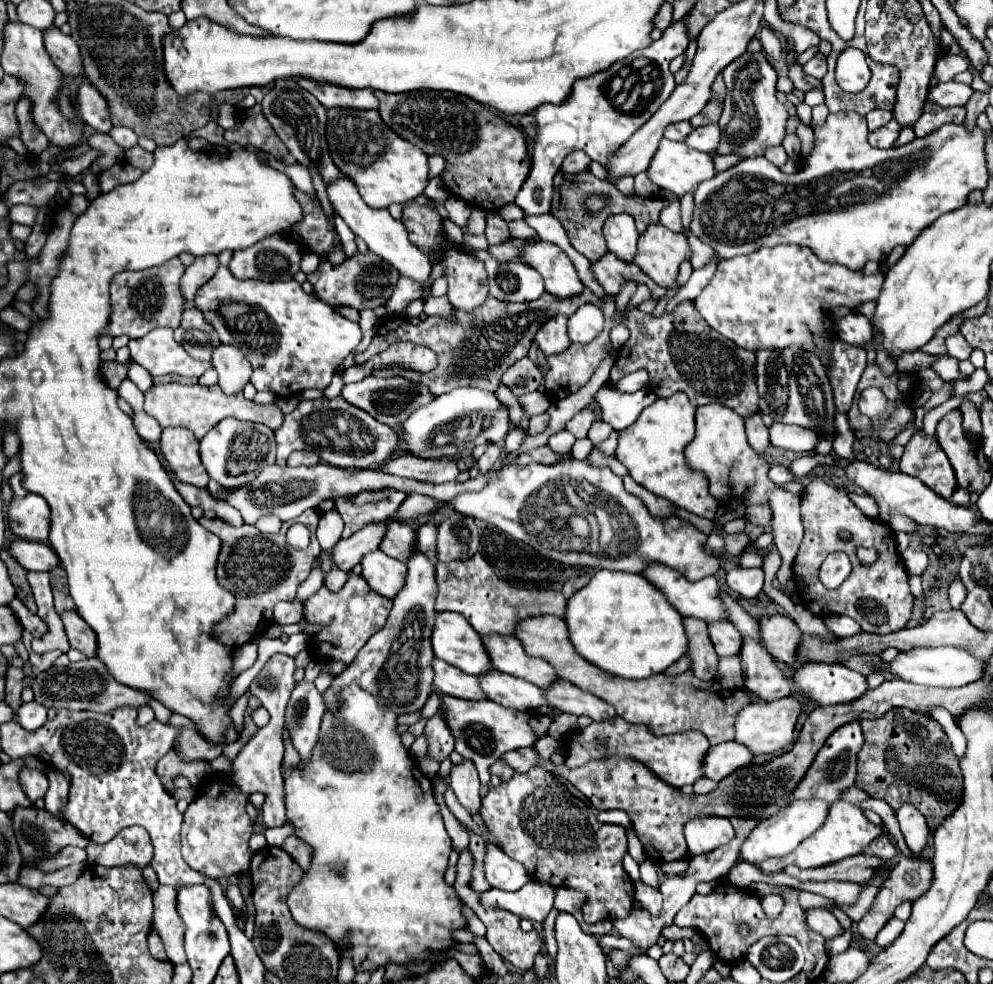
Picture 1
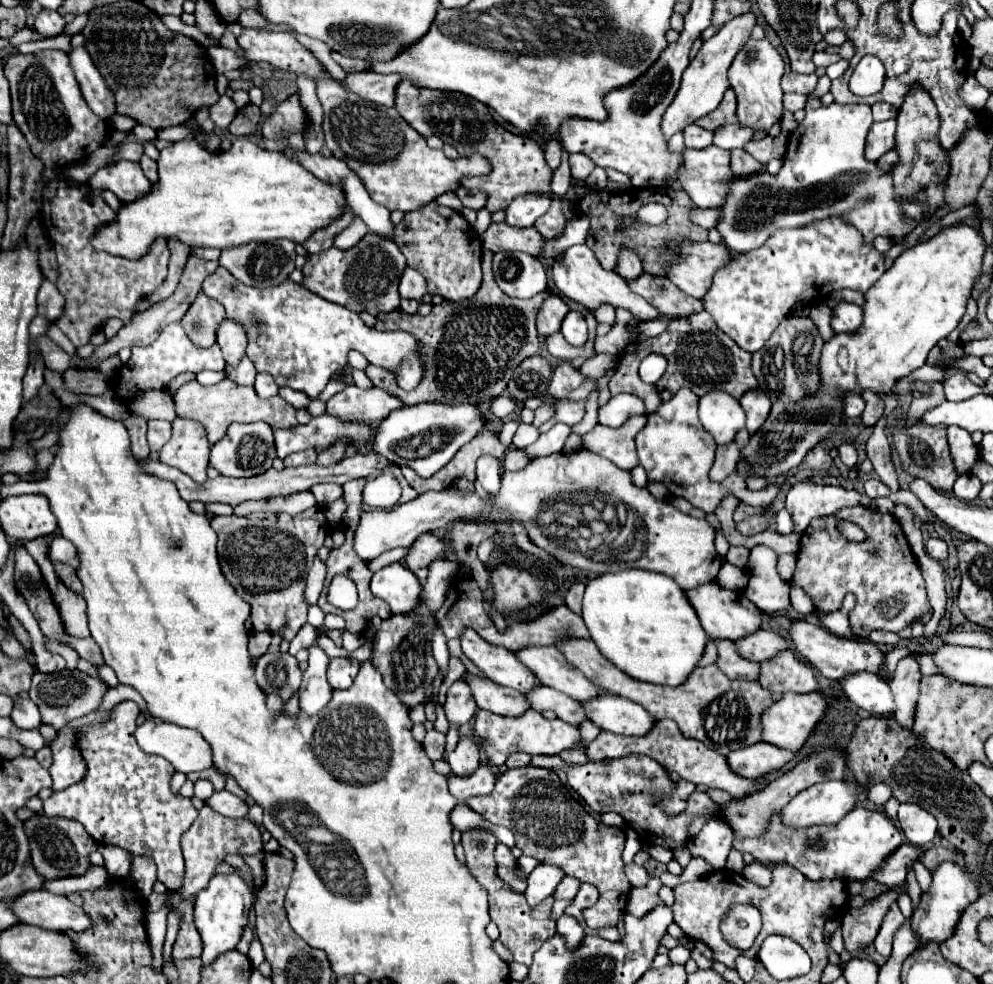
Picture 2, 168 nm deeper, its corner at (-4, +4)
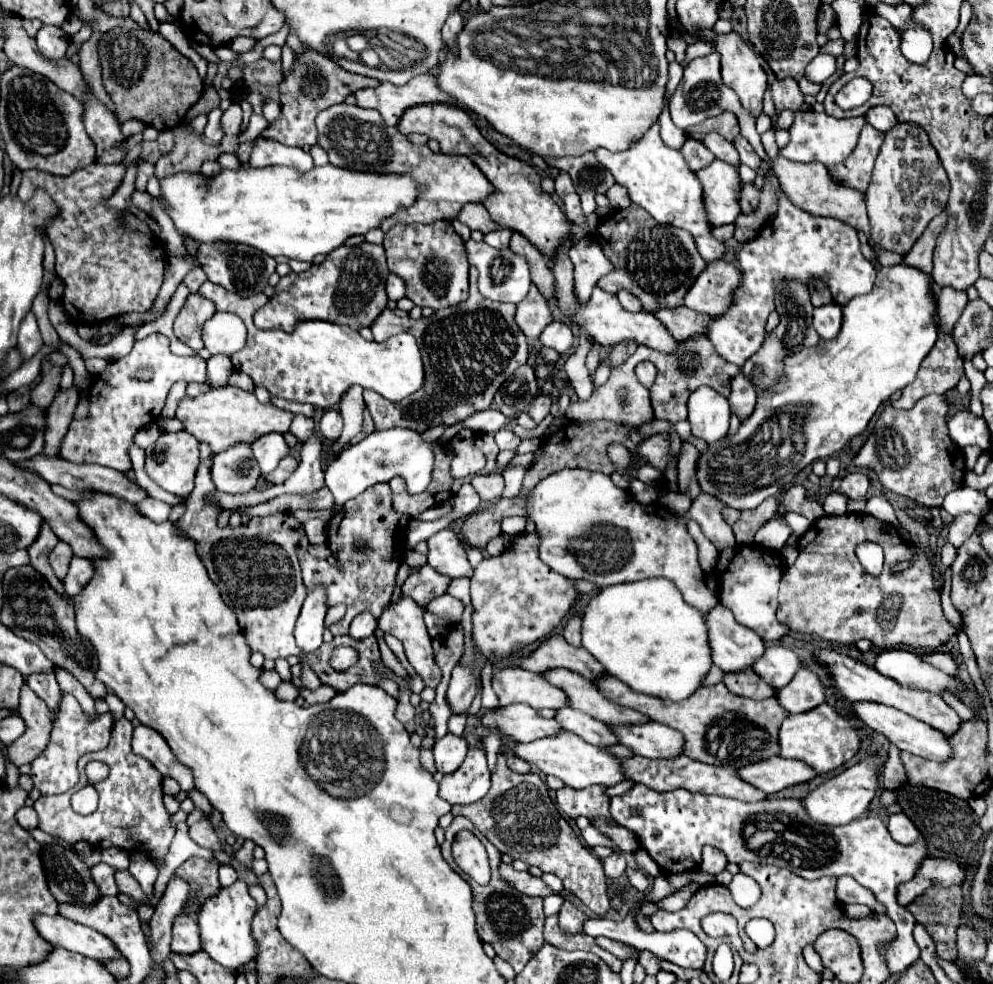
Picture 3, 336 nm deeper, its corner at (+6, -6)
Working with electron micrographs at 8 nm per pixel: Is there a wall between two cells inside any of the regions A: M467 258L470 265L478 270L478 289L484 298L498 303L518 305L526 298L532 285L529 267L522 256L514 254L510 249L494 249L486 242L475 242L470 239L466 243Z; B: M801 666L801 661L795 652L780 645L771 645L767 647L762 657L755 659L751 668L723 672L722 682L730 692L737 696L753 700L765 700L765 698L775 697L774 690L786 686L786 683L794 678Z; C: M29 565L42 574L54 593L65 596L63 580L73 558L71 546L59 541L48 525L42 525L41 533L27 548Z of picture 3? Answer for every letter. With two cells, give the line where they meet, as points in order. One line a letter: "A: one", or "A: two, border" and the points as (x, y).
A: one
B: two, border (751, 668), (764, 681), (775, 688)
C: two, border (59, 541), (49, 552), (47, 559), (53, 573), (62, 581)

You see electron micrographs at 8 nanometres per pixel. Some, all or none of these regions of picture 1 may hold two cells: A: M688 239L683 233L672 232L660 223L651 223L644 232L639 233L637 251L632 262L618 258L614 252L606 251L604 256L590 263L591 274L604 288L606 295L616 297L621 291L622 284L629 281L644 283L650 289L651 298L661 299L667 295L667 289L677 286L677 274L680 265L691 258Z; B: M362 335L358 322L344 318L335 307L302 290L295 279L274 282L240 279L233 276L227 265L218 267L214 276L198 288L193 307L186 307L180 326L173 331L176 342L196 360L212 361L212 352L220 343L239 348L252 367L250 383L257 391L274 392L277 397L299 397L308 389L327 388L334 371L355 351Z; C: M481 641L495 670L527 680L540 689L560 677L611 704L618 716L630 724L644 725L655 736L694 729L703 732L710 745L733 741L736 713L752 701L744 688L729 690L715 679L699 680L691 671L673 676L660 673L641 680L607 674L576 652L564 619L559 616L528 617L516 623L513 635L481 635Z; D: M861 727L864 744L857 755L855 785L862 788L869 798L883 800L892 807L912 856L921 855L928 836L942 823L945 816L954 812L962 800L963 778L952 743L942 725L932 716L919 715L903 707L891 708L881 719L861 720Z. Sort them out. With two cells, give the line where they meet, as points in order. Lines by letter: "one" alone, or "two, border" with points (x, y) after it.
A: two, border (632, 262), (649, 276), (666, 289)
B: two, border (193, 307), (199, 309), (221, 342)
C: two, border (512, 635), (530, 655), (541, 657), (557, 676)
D: two, border (895, 811), (904, 803), (909, 803), (924, 817), (931, 831)

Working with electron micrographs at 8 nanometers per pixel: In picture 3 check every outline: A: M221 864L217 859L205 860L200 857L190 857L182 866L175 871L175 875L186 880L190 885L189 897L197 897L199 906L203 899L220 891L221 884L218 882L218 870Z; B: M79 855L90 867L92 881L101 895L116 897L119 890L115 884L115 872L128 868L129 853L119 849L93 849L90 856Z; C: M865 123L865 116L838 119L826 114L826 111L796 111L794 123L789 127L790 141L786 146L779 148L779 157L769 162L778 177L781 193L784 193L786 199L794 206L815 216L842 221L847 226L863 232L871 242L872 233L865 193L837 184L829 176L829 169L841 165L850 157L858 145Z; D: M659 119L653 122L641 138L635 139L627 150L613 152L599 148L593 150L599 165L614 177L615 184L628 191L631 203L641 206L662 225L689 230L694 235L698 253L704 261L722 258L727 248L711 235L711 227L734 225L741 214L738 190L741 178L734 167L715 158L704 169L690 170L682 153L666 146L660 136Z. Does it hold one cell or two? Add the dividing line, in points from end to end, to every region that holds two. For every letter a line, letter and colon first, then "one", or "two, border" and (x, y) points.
A: one
B: two, border (90, 867), (98, 862), (104, 862), (116, 869)
C: two, border (779, 157), (782, 156), (803, 162), (816, 160), (828, 169)
D: two, border (695, 171), (694, 175), (701, 185), (704, 213), (707, 222), (711, 226)

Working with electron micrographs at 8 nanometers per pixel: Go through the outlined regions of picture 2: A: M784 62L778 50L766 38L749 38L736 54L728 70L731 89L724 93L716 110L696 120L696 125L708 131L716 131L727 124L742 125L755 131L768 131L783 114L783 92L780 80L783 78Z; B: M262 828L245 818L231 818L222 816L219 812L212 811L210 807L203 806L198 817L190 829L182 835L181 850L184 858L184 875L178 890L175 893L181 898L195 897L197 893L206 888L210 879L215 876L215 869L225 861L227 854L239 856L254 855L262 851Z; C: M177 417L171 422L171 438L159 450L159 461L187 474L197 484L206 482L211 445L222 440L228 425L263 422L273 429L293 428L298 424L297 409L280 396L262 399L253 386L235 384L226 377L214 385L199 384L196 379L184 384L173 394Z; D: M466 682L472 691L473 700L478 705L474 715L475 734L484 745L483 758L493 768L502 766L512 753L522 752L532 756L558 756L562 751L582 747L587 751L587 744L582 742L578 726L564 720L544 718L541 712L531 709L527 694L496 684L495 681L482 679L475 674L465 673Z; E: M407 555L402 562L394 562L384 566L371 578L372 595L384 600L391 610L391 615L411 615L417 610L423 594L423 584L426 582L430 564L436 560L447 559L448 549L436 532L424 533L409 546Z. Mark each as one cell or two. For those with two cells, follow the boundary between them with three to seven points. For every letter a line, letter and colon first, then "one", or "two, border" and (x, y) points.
A: two, border (731, 88), (736, 96), (735, 113), (738, 123)
B: one
C: two, border (177, 417), (191, 418), (199, 421), (203, 425), (207, 439), (211, 444)
D: two, border (478, 709), (483, 708), (499, 715), (508, 716), (519, 716), (530, 709)
E: two, border (403, 561), (412, 573), (422, 585)

